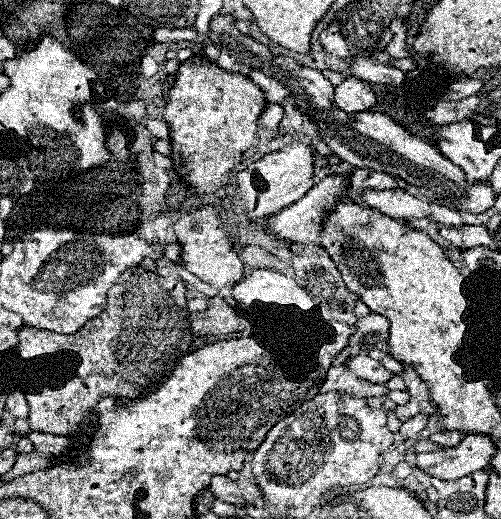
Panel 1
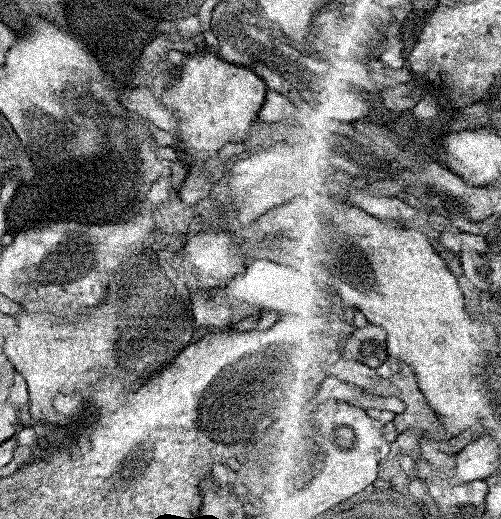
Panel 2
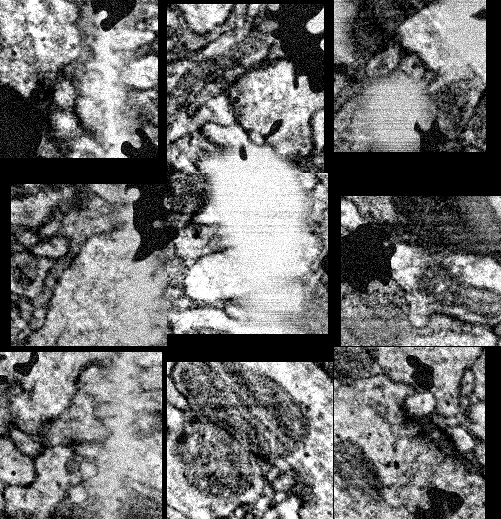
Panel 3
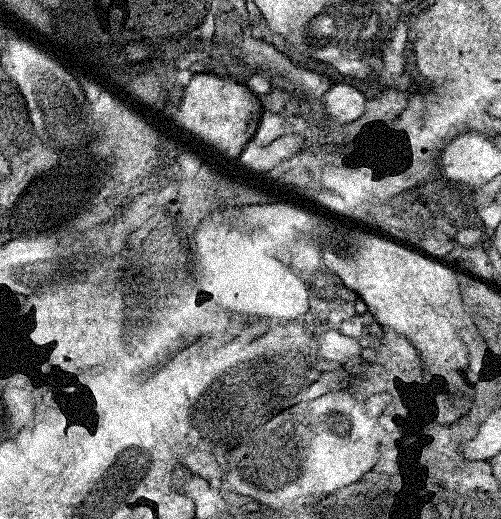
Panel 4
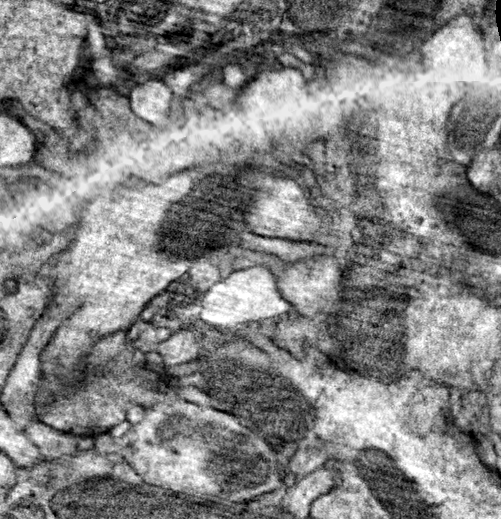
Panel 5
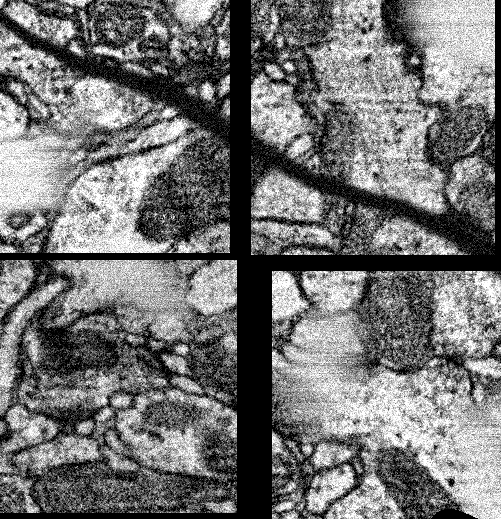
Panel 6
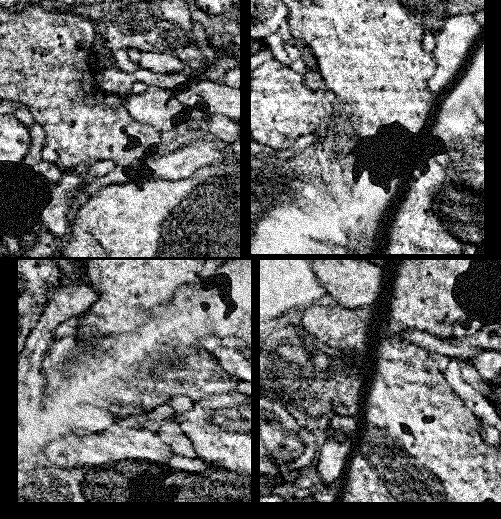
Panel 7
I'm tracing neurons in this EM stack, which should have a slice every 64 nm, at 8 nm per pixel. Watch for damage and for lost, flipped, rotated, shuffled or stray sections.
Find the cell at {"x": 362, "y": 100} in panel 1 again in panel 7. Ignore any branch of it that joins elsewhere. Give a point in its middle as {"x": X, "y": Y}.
{"x": 157, "y": 106}

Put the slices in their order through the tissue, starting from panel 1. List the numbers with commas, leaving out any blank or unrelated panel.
1, 2, 3, 4, 5, 6, 7

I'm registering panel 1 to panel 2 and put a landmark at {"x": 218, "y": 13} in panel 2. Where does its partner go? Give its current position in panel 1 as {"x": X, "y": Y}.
{"x": 216, "y": 22}

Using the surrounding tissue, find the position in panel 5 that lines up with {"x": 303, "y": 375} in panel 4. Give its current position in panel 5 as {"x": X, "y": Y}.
{"x": 203, "y": 379}

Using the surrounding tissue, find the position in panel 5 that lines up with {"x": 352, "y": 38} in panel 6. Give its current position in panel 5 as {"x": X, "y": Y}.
{"x": 359, "y": 25}

